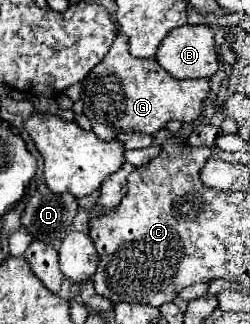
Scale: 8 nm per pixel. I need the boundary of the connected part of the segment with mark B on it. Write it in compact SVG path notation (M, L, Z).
M182 25L168 33L156 51L158 63L176 79L212 77L218 71L218 55L214 49L214 33L208 25Z

